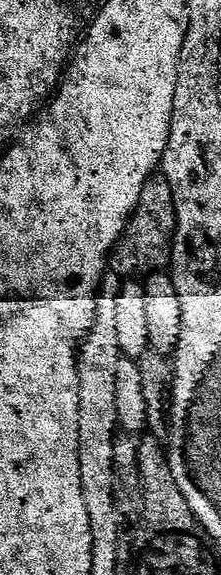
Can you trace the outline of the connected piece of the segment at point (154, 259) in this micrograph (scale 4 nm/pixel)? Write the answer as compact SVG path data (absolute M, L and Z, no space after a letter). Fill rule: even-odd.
M164 174L154 175L143 186L143 194L139 194L139 202L129 218L129 225L109 253L108 271L117 278L148 278L164 273L171 264L176 231L177 215L171 186Z

